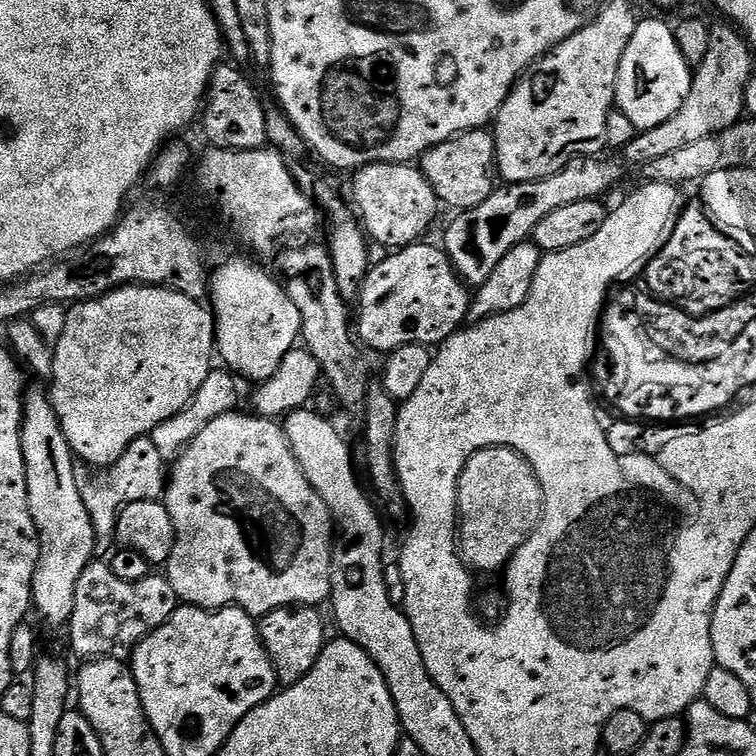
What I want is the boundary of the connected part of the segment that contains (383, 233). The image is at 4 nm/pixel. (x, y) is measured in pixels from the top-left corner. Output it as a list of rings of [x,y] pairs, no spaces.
[[[367,164],[355,169],[352,200],[369,241],[376,241],[389,250],[407,248],[425,239],[428,227],[436,220],[438,201],[430,182],[419,167],[412,164]]]

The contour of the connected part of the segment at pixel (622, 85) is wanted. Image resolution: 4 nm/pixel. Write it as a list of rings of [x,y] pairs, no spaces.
[[[641,19],[634,30],[634,38],[630,38],[622,54],[616,79],[615,107],[634,122],[637,133],[670,122],[670,118],[682,110],[686,94],[690,94],[693,69],[688,67],[686,58],[682,58],[682,50],[678,50],[678,42],[674,42],[672,29],[671,23]]]

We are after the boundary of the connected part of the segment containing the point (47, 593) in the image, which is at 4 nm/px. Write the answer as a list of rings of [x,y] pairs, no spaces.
[[[29,387],[24,393],[24,421],[20,427],[22,438],[22,454],[26,462],[26,490],[30,514],[34,518],[36,533],[40,535],[40,557],[32,579],[32,608],[42,619],[54,627],[63,629],[72,618],[74,610],[74,590],[78,586],[78,578],[82,578],[82,570],[93,563],[98,552],[96,525],[92,522],[92,513],[82,489],[76,481],[77,461],[72,454],[66,434],[58,422],[58,414],[54,410],[49,393],[40,388]]]

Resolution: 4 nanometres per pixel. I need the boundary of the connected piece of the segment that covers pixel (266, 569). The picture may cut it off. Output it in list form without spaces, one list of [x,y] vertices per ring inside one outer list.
[[[243,411],[228,412],[225,416],[214,418],[214,422],[210,422],[210,426],[206,426],[206,430],[202,430],[202,434],[198,434],[191,442],[184,447],[184,451],[179,456],[175,457],[173,466],[170,468],[170,475],[166,480],[166,491],[162,497],[162,503],[167,506],[170,518],[174,522],[174,530],[176,531],[176,541],[174,542],[174,550],[166,565],[166,575],[170,586],[174,586],[174,594],[177,601],[183,602],[185,605],[193,608],[206,608],[215,610],[217,608],[237,607],[244,609],[249,616],[259,618],[265,616],[267,612],[273,612],[275,608],[286,608],[289,606],[317,606],[323,600],[329,599],[332,594],[332,549],[334,547],[334,525],[332,516],[328,512],[328,507],[322,502],[322,498],[318,498],[318,494],[310,486],[310,482],[306,482],[306,474],[302,474],[302,470],[298,466],[298,462],[294,458],[294,454],[290,450],[290,442],[286,438],[283,427],[275,419],[257,416],[255,414],[247,414],[243,416]]]

